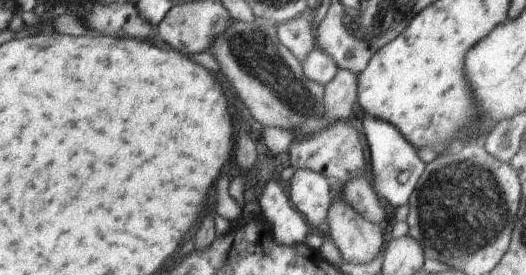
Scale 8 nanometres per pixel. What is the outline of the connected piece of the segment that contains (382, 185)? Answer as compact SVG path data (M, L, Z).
M365 114L362 126L371 152L374 191L383 202L387 201L396 208L407 203L426 164L419 157L416 148L394 124Z

